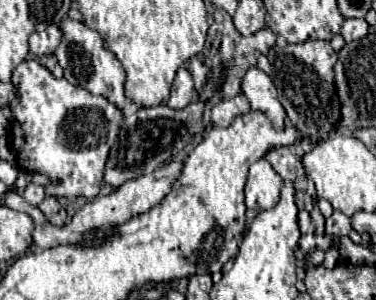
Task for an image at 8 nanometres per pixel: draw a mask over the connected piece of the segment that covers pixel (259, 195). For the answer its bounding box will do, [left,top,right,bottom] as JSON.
[245,159,281,213]

